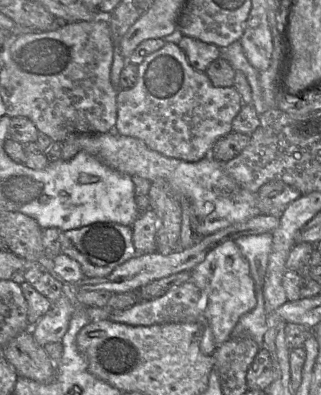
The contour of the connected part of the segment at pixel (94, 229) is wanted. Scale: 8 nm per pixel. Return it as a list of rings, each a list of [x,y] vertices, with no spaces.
[[[95,222],[77,229],[61,231],[61,253],[77,261],[86,278],[108,276],[115,268],[137,255],[129,226]]]

